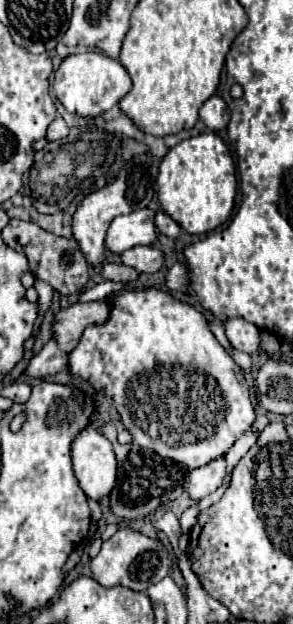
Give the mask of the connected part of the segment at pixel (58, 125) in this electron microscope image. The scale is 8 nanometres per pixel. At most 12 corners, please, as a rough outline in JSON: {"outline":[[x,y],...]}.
{"outline":[[60,116],[48,126],[48,142],[62,140],[70,128]]}

